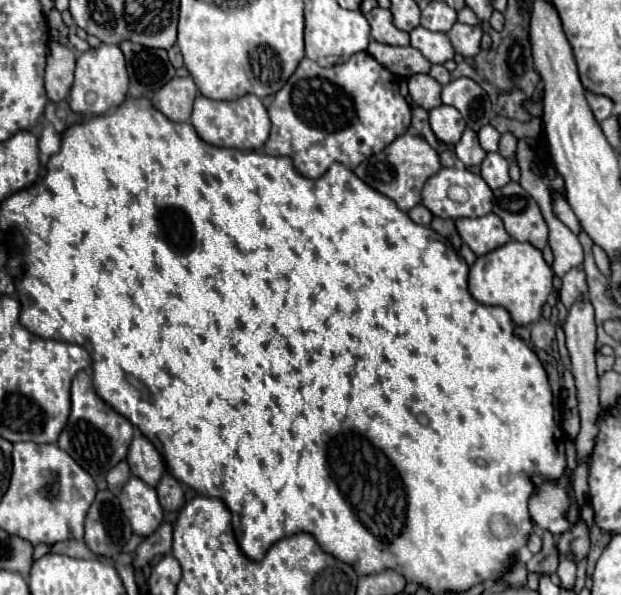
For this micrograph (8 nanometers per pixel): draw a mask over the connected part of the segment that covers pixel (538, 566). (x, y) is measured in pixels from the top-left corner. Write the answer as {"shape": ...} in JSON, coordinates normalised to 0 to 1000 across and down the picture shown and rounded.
{"shape":[[[878,896],[874,899],[874,923],[871,923],[871,929],[858,933],[858,939],[849,946],[849,956],[862,960],[862,963],[890,966],[897,960],[897,950],[900,950],[900,926],[894,919],[894,906],[887,896]]]}

